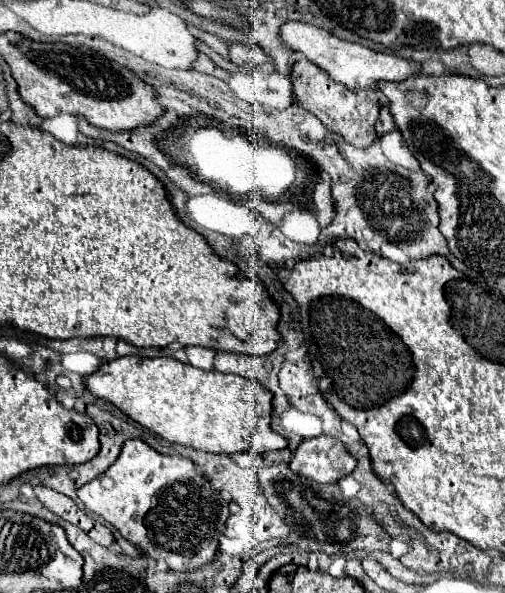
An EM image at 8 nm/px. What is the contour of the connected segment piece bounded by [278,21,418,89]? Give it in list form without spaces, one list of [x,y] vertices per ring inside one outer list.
[[[288,21],[280,27],[280,41],[284,45],[288,45],[294,51],[300,51],[306,55],[306,59],[310,59],[312,63],[316,63],[318,67],[322,67],[336,83],[342,83],[346,87],[352,89],[366,89],[366,87],[376,87],[378,81],[404,81],[410,75],[418,73],[416,69],[410,67],[410,63],[402,57],[396,55],[388,55],[388,53],[378,53],[370,47],[358,45],[358,43],[350,43],[350,41],[342,41],[336,35],[308,25],[308,23],[300,23],[300,21]]]

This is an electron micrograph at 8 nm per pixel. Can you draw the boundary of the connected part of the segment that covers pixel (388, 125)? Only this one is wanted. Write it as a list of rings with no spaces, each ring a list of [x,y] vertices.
[[[382,109],[382,111],[380,111],[380,117],[378,117],[378,123],[376,123],[376,133],[382,135],[382,133],[386,133],[386,131],[390,131],[390,129],[394,129],[394,119],[392,119],[392,115],[388,113],[388,109]]]

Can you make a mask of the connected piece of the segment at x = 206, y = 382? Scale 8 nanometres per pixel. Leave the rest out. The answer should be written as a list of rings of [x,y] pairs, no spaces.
[[[126,355],[114,361],[104,361],[92,375],[86,377],[84,387],[94,395],[112,405],[116,405],[122,413],[126,413],[132,421],[154,431],[166,441],[180,443],[192,449],[208,451],[208,453],[240,453],[240,451],[256,451],[266,453],[274,449],[284,449],[288,441],[276,435],[270,429],[270,411],[272,411],[272,393],[264,389],[258,381],[250,381],[238,375],[224,375],[218,371],[204,371],[192,365],[180,363],[172,357],[136,357]]]

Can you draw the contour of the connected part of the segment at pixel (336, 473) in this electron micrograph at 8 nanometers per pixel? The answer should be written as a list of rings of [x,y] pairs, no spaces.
[[[320,435],[314,439],[304,439],[292,453],[288,467],[310,481],[336,483],[354,471],[356,459],[336,437]]]

